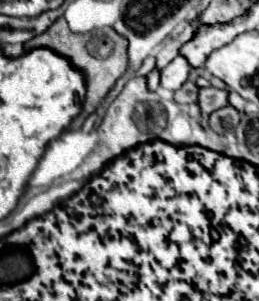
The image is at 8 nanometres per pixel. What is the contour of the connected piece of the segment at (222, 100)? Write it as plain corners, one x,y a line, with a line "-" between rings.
202,88
202,90
200,90
200,100
198,100
198,102
200,102
200,108
202,108
202,124
206,126
208,114
228,104
228,100
226,100
226,90

